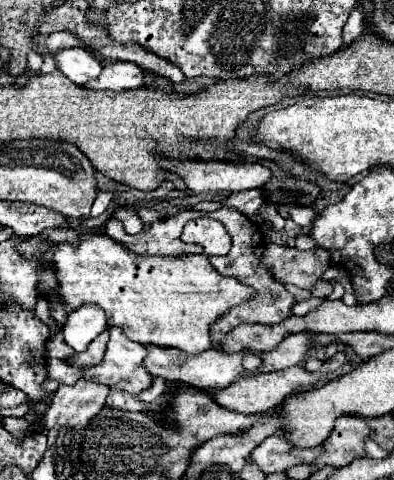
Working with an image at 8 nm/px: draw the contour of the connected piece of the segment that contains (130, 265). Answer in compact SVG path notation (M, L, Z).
M44 234L32 236L30 240L20 242L18 252L26 260L36 260L38 266L46 262L46 254L50 252L50 264L56 272L58 288L48 298L50 316L54 320L66 320L70 310L82 304L98 304L108 318L108 326L118 326L124 334L138 344L154 344L162 348L178 348L188 354L202 354L210 348L210 324L224 316L232 306L250 300L254 290L236 278L222 276L212 268L206 256L178 256L178 258L160 258L160 256L136 256L122 244L110 240L104 234L82 234L80 244L74 246L70 242L48 242Z

